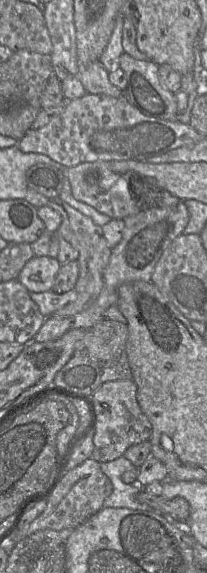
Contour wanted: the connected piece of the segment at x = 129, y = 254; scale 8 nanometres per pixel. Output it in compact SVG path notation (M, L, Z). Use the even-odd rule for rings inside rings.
M184 201L170 206L149 206L136 215L123 219L125 228L121 241L111 249L109 263L104 271L103 289L93 304L72 317L47 317L33 340L53 341L72 329L88 329L105 318L105 312L117 305L118 289L121 285L136 281L151 282L155 266L164 250L188 224L189 212Z

